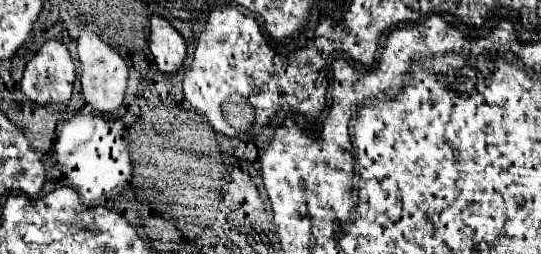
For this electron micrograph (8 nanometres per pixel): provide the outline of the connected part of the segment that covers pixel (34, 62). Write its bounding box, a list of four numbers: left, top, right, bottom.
[22,40,76,104]

